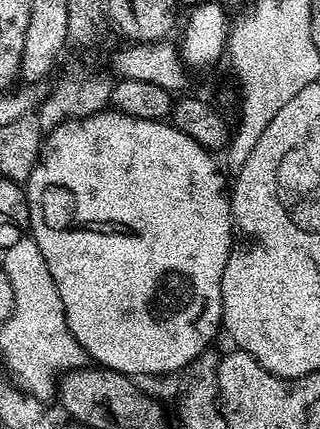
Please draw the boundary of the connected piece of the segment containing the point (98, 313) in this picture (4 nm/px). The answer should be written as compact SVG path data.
M102 111L90 117L78 117L76 121L64 121L63 124L48 130L43 141L41 159L35 171L31 171L27 182L29 229L35 243L39 243L39 251L43 251L47 271L51 271L51 279L55 279L55 287L63 299L65 318L71 335L75 335L75 339L92 360L93 357L97 360L94 362L98 366L126 373L134 379L157 377L160 373L177 375L200 353L214 344L217 329L219 333L222 328L221 276L229 252L233 250L235 230L231 201L226 196L227 177L225 181L213 158L214 154L210 150L165 119L135 119L131 115L123 115L116 111Z

